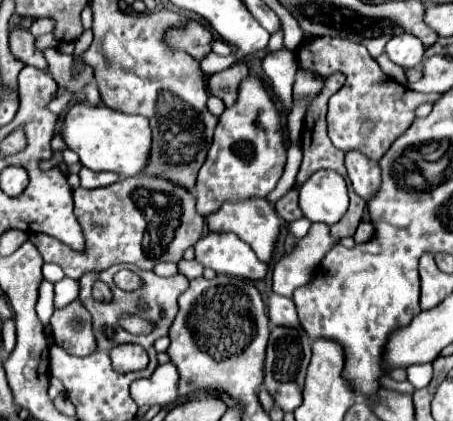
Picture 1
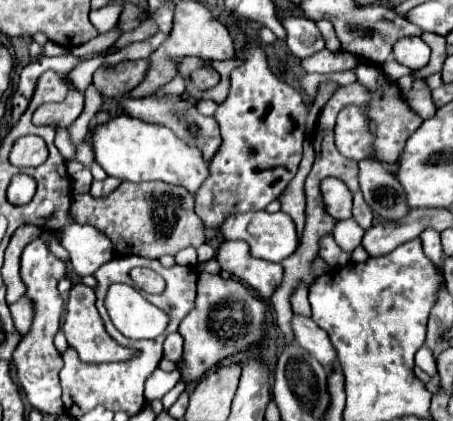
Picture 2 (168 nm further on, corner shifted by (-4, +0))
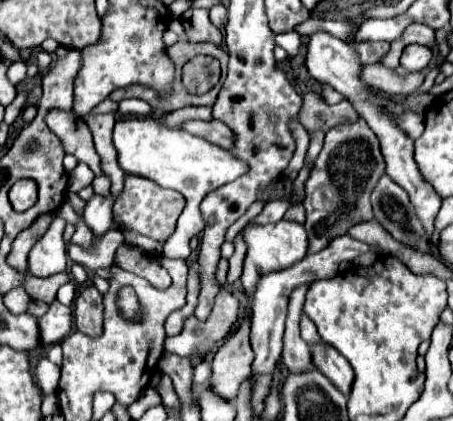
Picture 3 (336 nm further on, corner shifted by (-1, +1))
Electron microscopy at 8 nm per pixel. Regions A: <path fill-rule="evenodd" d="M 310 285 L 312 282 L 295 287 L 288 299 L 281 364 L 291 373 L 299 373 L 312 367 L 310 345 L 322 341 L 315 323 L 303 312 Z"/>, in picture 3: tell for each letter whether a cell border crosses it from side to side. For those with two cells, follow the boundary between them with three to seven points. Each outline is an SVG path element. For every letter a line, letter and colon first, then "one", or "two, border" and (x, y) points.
A: two, border (302, 311), (299, 318), (299, 334), (309, 346)

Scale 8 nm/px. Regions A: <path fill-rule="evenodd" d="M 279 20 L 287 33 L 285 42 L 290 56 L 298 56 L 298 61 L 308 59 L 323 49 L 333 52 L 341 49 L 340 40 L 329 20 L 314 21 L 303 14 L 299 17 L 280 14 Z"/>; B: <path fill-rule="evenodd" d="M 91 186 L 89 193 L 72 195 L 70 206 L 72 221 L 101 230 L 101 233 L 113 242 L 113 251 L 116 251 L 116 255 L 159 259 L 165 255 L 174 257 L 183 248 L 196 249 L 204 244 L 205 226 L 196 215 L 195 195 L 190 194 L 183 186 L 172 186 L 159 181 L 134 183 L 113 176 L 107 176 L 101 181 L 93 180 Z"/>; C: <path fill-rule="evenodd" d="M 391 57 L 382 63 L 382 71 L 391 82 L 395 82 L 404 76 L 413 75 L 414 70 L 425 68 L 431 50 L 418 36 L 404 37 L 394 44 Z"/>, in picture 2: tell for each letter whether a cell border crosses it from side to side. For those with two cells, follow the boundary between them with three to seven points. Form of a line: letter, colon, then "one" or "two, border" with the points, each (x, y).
A: two, border (317, 21), (316, 25), (324, 39), (326, 48)
B: two, border (122, 180), (109, 194), (95, 197), (88, 193)
C: two, border (392, 58), (403, 64), (413, 71)

